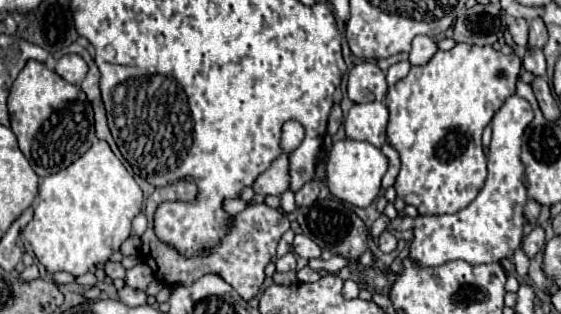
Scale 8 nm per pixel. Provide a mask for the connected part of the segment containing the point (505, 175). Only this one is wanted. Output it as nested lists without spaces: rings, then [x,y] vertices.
[[[511,95],[503,107],[495,113],[491,127],[493,139],[489,145],[487,157],[487,181],[479,195],[469,203],[469,207],[457,211],[455,215],[435,215],[435,217],[397,217],[391,221],[393,229],[413,231],[413,241],[409,249],[409,257],[421,265],[437,267],[447,261],[463,259],[473,265],[481,263],[497,263],[501,259],[509,259],[515,249],[521,247],[523,239],[523,207],[527,203],[527,191],[523,185],[523,163],[519,159],[521,137],[525,127],[533,121],[533,109],[529,101],[519,95]]]

